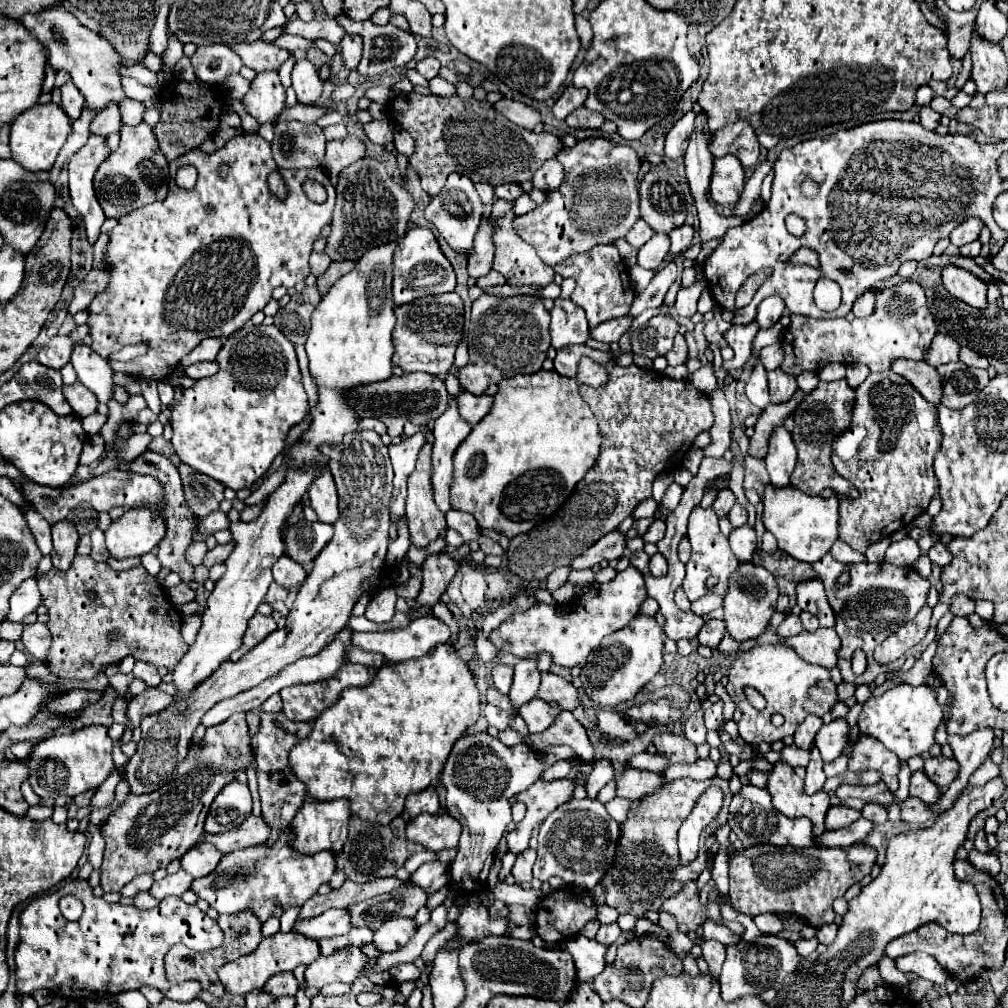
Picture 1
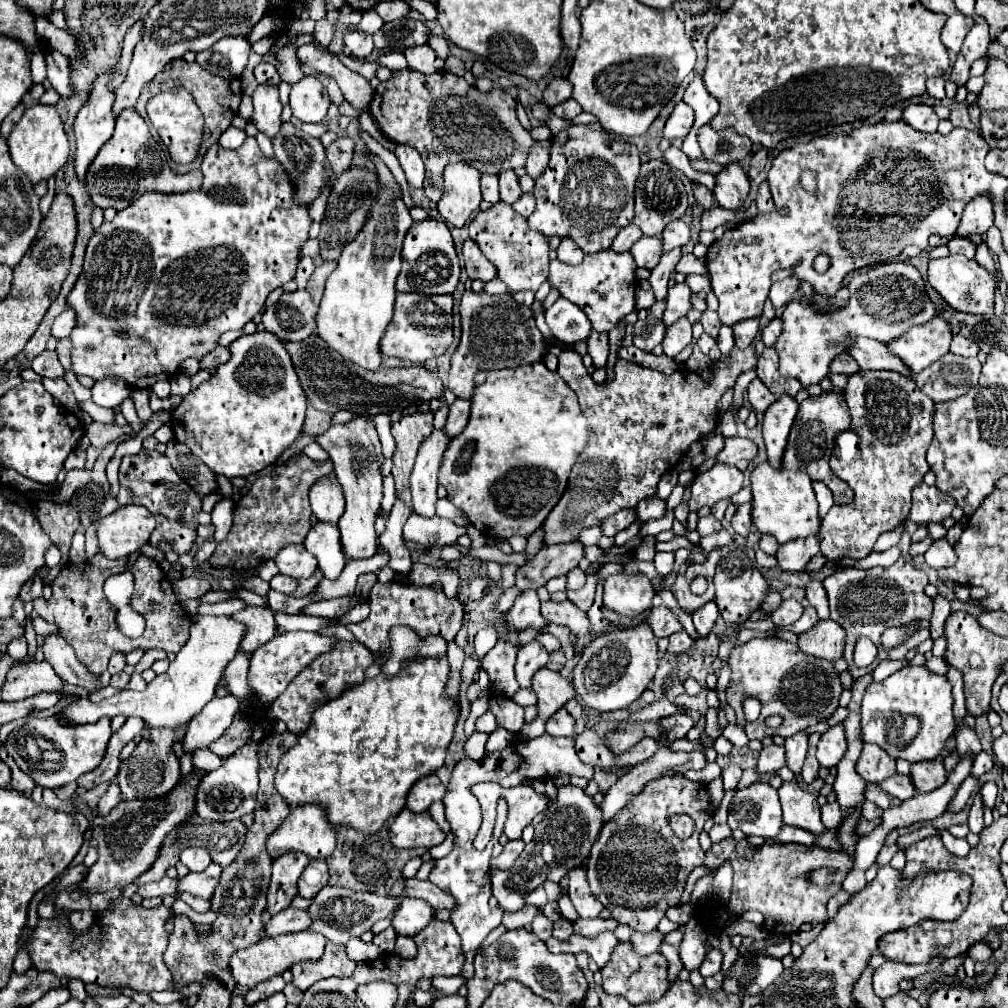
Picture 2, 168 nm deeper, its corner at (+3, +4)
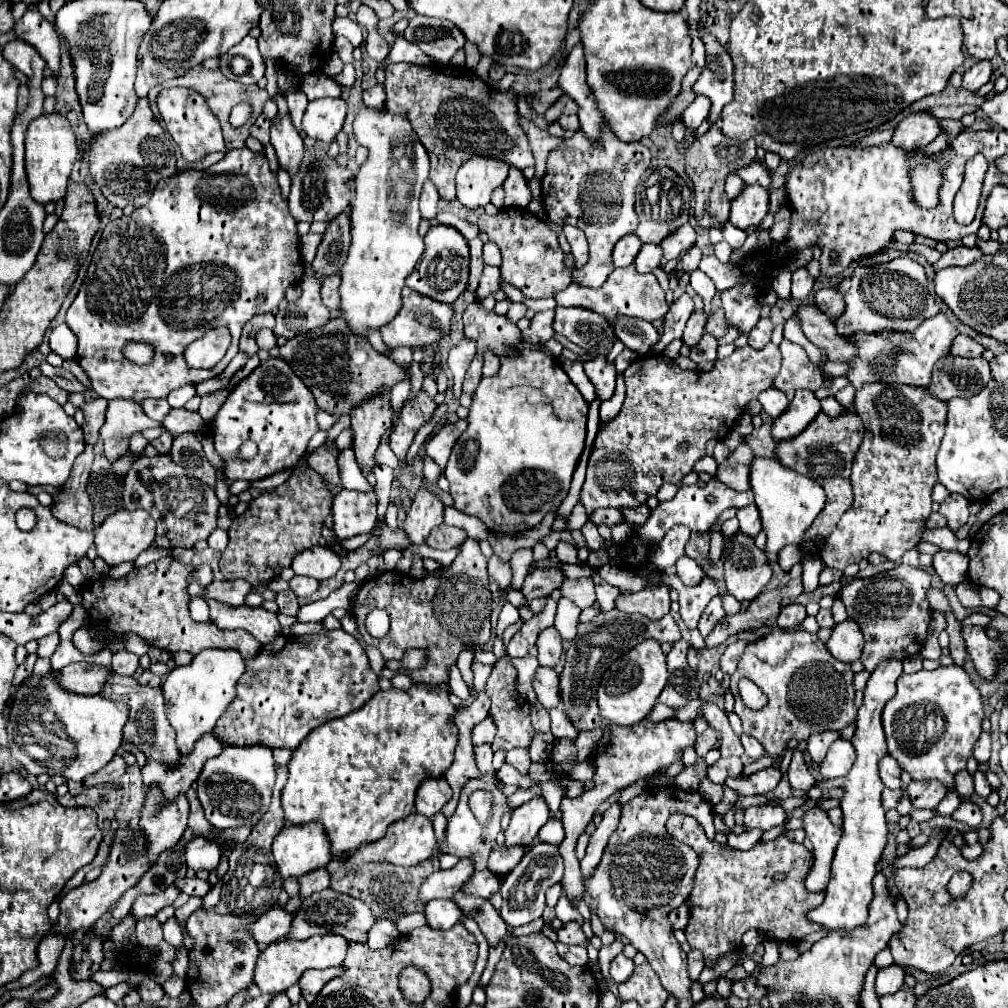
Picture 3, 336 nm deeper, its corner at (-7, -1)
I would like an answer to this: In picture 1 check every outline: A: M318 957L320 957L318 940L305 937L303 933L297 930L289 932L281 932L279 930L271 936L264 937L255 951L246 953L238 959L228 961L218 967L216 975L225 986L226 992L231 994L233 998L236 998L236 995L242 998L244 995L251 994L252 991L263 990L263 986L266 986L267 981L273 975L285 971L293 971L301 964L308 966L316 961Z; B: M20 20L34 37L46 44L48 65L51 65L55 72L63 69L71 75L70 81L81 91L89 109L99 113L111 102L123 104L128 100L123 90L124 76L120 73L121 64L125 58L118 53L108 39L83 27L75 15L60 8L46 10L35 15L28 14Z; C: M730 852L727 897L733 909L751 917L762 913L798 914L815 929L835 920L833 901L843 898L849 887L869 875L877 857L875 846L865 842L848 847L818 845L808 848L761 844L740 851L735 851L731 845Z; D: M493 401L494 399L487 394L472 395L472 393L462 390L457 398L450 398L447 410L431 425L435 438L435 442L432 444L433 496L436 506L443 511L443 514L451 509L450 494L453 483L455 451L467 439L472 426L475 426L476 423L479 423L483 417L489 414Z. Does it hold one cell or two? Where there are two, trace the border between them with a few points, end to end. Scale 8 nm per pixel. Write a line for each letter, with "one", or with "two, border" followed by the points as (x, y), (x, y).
A: one
B: one
C: one
D: two, border (456, 398), (458, 411), (472, 425)

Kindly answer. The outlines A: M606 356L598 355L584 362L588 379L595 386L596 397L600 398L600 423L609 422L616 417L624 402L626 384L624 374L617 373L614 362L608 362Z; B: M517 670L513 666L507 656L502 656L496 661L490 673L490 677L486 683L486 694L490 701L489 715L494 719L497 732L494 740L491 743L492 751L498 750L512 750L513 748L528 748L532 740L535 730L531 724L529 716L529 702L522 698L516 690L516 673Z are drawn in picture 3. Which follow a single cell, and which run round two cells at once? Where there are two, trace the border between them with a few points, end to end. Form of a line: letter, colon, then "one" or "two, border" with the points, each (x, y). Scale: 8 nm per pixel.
A: two, border (617, 373), (611, 395), (602, 401)
B: one

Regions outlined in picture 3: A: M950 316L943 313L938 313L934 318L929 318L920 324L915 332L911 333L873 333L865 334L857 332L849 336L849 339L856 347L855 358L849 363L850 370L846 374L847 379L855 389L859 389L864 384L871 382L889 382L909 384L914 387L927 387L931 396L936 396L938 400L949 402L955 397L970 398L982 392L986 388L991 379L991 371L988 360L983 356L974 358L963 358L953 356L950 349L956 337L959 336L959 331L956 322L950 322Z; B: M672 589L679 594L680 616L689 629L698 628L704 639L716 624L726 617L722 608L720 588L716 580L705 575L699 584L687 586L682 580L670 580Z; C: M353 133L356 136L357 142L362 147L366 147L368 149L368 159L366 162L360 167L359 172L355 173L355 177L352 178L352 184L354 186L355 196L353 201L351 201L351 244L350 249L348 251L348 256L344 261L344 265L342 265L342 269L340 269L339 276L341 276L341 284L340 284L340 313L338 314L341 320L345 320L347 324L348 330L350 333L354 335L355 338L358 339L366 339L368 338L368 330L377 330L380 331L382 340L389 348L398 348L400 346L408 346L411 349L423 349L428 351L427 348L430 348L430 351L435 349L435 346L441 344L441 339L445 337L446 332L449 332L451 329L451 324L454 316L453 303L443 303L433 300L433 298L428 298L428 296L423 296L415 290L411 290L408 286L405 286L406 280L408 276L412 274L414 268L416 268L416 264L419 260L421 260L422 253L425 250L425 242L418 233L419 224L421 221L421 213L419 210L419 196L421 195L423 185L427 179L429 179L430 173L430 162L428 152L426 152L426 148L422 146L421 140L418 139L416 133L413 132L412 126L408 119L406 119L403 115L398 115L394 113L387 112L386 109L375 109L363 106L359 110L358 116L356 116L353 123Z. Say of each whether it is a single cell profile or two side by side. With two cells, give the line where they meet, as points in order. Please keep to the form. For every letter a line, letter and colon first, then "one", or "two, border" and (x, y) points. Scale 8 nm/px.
A: two, border (950, 355), (943, 356), (933, 366), (927, 386)
B: two, border (720, 596), (716, 595), (705, 606), (701, 612), (697, 627)
C: two, border (404, 285), (400, 292), (401, 305), (399, 310), (391, 320), (378, 330)

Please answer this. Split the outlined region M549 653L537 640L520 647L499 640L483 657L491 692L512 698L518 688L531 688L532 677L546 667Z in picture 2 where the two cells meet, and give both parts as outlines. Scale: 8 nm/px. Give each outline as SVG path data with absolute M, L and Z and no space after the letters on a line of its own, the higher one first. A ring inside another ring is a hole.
M499 640L483 657L491 692L512 698L520 685L515 677L515 661L519 647L507 640Z
M537 640L530 641L518 649L515 661L515 677L520 688L531 688L532 677L546 667L549 653Z

